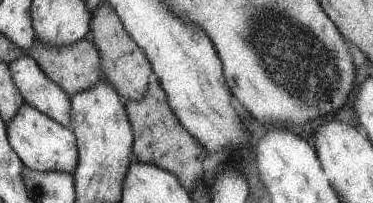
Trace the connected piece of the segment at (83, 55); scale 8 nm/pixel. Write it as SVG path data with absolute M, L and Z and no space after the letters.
M36 37L28 56L32 57L41 69L56 84L59 84L71 97L77 92L87 91L103 80L102 57L95 43L82 39L66 46L52 46Z

